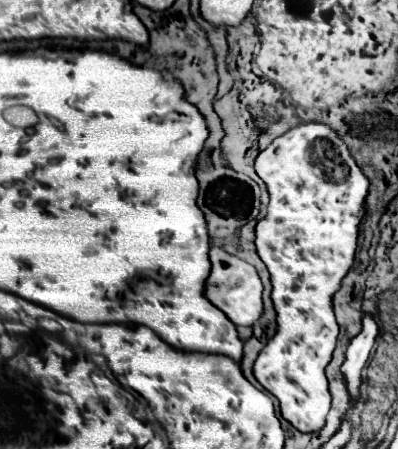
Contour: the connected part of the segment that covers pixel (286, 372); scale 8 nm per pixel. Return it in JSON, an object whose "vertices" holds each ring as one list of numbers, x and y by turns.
{"vertices":[[302,122,294,128,290,128,286,134,278,136,266,150,262,150,256,158,256,174,264,180,268,192,270,192,270,204,268,204,268,214,264,220,258,222,256,226,256,248,258,248,258,256,262,258,262,262,268,266,270,270,270,276,272,276,272,302,274,302,274,308,276,308,276,322,278,322,278,330,276,334,268,340,268,344,262,348,262,352,258,354,258,360,254,364,254,376,256,380,264,386,266,392,270,392,272,396,278,398,280,402,280,408,282,408,282,416,300,432,316,432,320,430,324,424,326,424,326,416,330,412,330,402,332,402,332,396,330,396,330,390,328,390,328,380,326,380,326,366,330,364,332,360,332,352,334,352,334,346,336,346,336,338,338,338,338,322,336,322,336,316,334,316,334,294,340,290,340,284,342,284,342,278,350,272,350,268,354,266,354,254,356,254,356,240,358,240,358,232,360,232,360,224,364,220,364,206,366,206,366,200,368,200,368,190,370,190,370,182,368,182,368,176,360,170,360,166,356,164,356,160,352,158,350,150,348,150,348,144,342,142,340,134,336,130,332,130,328,124,322,124,322,122]]}

